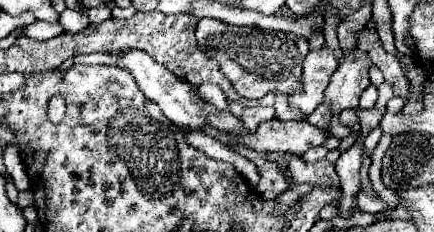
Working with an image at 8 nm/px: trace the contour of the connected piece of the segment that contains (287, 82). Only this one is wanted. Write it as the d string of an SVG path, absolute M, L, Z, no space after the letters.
M204 17L196 25L196 41L198 47L220 65L222 75L234 85L234 91L244 99L260 99L266 93L298 93L302 89L299 79L302 73L302 61L308 53L308 41L304 37L284 31L262 31L258 27L238 27L222 23L218 19Z

